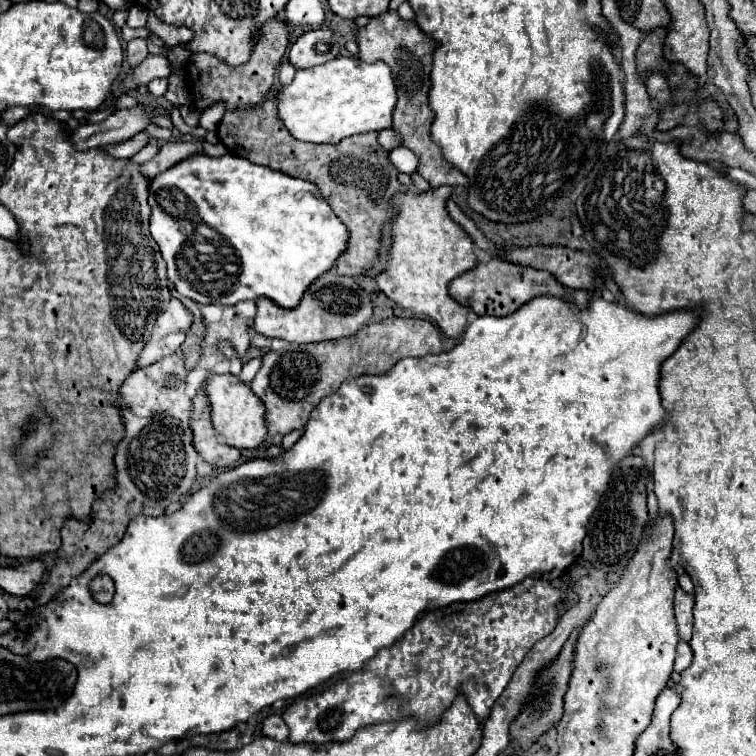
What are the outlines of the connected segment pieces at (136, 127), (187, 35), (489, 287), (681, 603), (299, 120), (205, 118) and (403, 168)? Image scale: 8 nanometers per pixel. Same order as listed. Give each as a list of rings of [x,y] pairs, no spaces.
[[[124,108],[112,112],[106,120],[98,124],[84,124],[72,132],[72,142],[78,150],[98,148],[114,142],[122,142],[132,138],[134,134],[142,132],[156,114],[148,108]]]
[[[152,12],[148,14],[148,28],[150,28],[154,34],[158,34],[158,36],[168,44],[169,48],[179,44],[188,43],[194,38],[194,32],[192,32],[192,30],[184,26],[172,28],[172,26],[160,22],[158,18],[154,18]]]
[[[494,258],[486,264],[478,264],[476,268],[454,278],[448,286],[448,292],[456,302],[460,302],[462,306],[468,306],[478,316],[482,316],[482,314],[508,316],[514,310],[518,310],[522,304],[526,304],[532,298],[542,296],[542,294],[568,298],[568,294],[564,292],[564,286],[558,284],[552,274],[540,272],[540,270],[534,270],[534,268],[528,268],[528,266],[512,264],[512,262],[506,262],[506,260],[498,260],[498,258]]]
[[[678,586],[674,590],[674,612],[678,622],[678,634],[682,640],[690,640],[692,636],[692,608],[694,608],[694,596],[682,592]]]
[[[338,56],[320,66],[298,70],[292,84],[278,94],[278,116],[290,134],[302,142],[338,144],[346,136],[392,128],[396,86],[384,62],[366,64]]]
[[[218,102],[216,106],[204,110],[202,116],[200,116],[200,126],[202,126],[204,130],[216,130],[216,126],[218,126],[220,118],[224,116],[224,112],[226,112],[224,102]]]
[[[394,148],[390,152],[390,162],[400,170],[400,172],[406,172],[406,174],[412,174],[416,172],[418,168],[418,158],[408,150],[408,148]]]

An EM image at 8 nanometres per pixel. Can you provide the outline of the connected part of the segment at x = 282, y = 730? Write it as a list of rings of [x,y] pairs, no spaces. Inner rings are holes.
[[[272,714],[262,722],[262,734],[284,742],[284,740],[288,740],[288,726],[284,724],[280,714]]]

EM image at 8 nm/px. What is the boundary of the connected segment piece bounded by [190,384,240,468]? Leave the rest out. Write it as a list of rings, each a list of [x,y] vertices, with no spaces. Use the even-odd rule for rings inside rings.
[[[204,384],[194,396],[190,424],[194,432],[194,446],[208,464],[212,464],[214,468],[230,468],[240,460],[240,450],[224,444],[212,426],[212,416],[208,410],[208,394],[204,394]]]

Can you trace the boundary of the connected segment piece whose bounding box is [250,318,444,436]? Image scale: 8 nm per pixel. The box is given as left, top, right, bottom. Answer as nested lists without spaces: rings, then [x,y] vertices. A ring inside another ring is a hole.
[[[388,318],[378,324],[366,324],[352,338],[316,344],[290,344],[282,352],[264,354],[262,368],[250,388],[266,404],[268,434],[290,434],[292,430],[302,430],[318,402],[336,392],[346,378],[362,376],[366,372],[370,376],[386,374],[406,356],[440,354],[442,350],[442,338],[432,322],[424,318]]]

